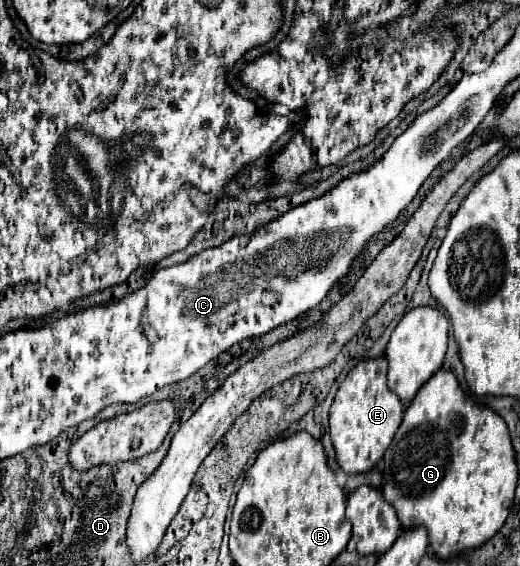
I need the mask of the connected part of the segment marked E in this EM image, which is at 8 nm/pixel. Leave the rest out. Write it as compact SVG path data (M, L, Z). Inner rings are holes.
M386 357L360 361L342 381L330 407L330 437L336 451L336 461L344 473L366 473L390 447L396 429L402 421L402 403L386 385Z

